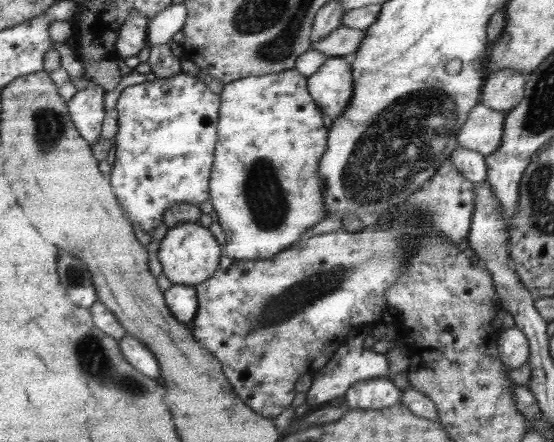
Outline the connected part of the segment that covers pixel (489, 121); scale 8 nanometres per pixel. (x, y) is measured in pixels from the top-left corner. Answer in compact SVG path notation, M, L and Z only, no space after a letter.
M480 103L466 118L458 132L458 146L481 153L485 158L497 150L503 134L505 114L490 110Z

